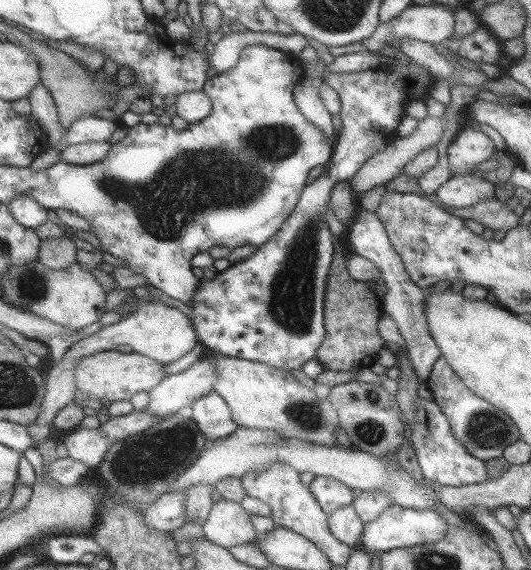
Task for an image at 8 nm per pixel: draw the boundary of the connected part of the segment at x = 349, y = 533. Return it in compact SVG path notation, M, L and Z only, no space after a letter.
M353 503L348 505L348 508L338 510L329 517L332 534L351 547L358 546L363 529L356 508L356 503Z

